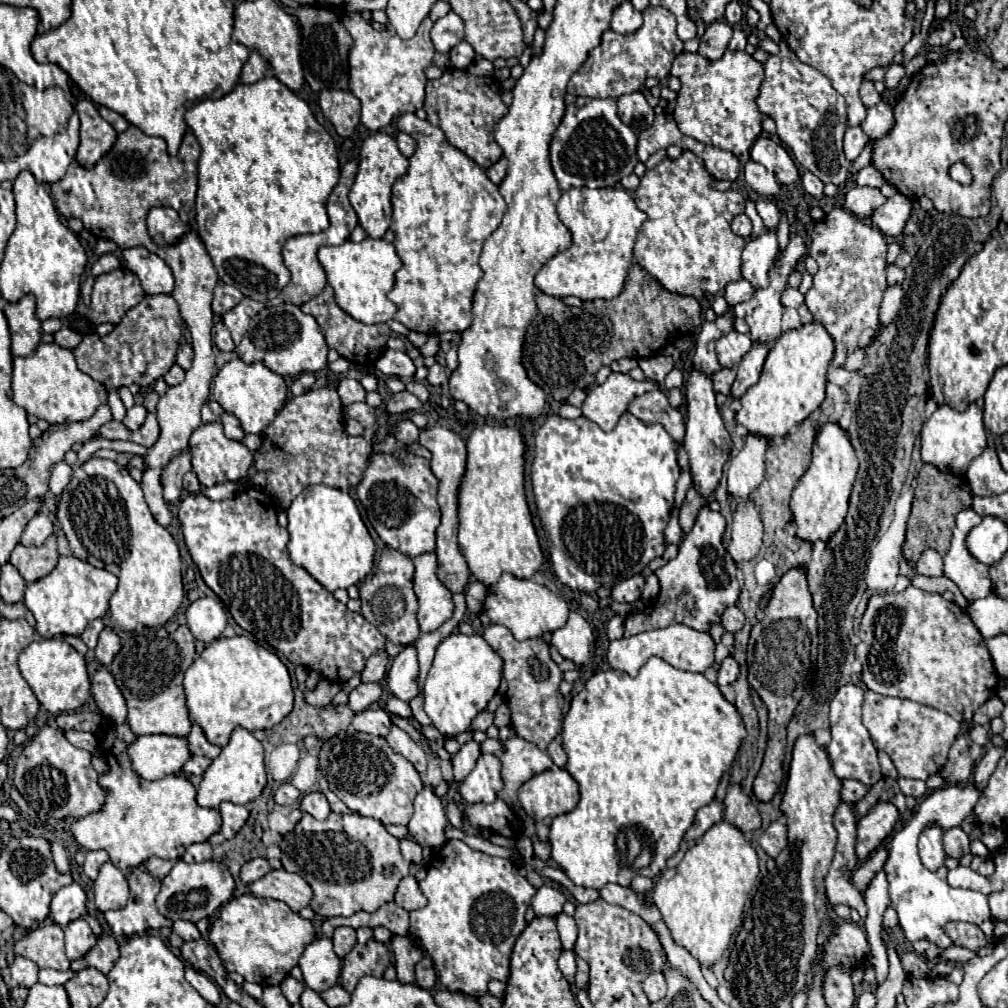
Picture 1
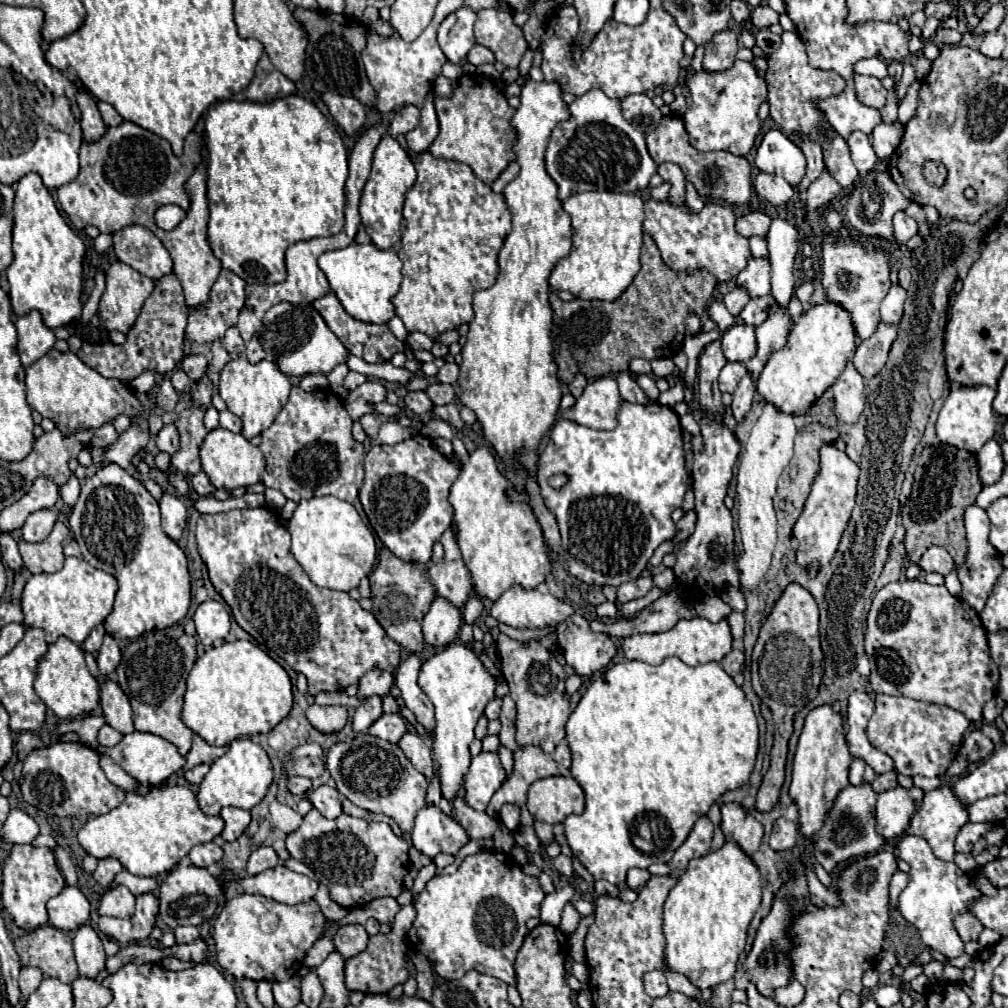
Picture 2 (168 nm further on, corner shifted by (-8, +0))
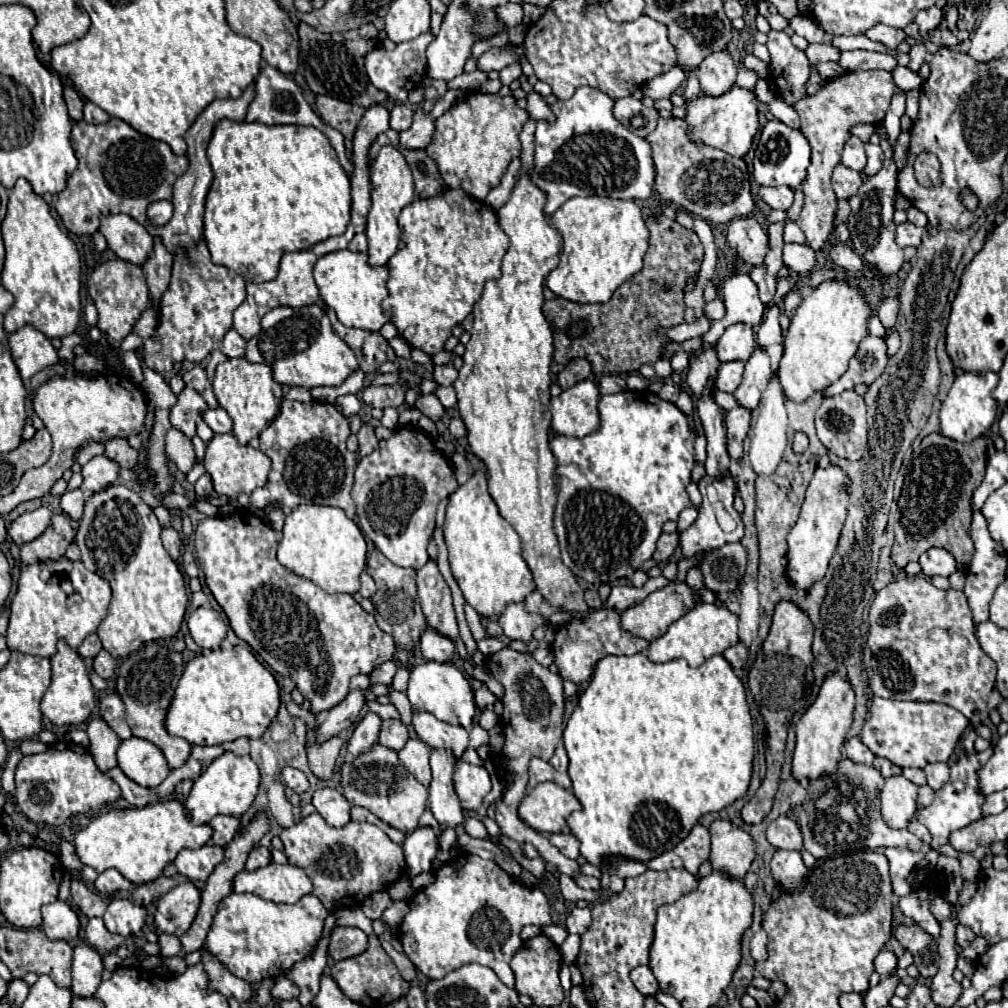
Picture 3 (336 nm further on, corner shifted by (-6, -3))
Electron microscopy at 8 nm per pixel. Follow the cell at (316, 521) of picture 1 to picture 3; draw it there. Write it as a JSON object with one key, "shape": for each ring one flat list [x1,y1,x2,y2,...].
{"shape":[[302,504,292,510,284,524,284,536,278,544,278,560,294,574,312,580,328,594,360,590,358,576,366,568,366,540,354,520,342,508]]}

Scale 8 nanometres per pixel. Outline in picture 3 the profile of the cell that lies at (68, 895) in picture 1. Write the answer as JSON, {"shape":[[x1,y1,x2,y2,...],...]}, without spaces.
{"shape":[[64,900,46,904,42,908,42,930,46,932,46,936,50,936,50,940,70,942,78,938,80,920,76,910]]}

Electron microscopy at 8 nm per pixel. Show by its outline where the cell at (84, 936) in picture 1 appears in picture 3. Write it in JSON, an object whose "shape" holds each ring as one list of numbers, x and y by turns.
{"shape":[[78,944,74,948,72,962,72,994,74,996,94,996,102,980,102,958,90,944]]}

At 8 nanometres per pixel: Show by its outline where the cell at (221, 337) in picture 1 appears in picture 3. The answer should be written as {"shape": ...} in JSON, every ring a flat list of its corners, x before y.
{"shape":[[236,330,226,332,226,336,224,336,222,342,220,342,220,350,222,350,228,358,244,356,244,346,246,346,246,340,242,340,242,336,240,336]]}

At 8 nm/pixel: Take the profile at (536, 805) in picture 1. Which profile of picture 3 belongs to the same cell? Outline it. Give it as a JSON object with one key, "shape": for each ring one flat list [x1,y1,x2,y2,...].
{"shape":[[540,782,524,796,518,814,536,832,550,834,562,832,566,828,566,818,580,808,582,804,570,790,554,782]]}

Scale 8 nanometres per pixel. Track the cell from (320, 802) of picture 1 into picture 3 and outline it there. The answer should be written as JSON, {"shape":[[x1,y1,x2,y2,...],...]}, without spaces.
{"shape":[[332,788,316,790,312,796,312,804,316,812,330,824,330,826,344,826,350,822,350,802]]}

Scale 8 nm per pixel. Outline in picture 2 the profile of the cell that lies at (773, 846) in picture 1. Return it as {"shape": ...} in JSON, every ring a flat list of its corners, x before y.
{"shape":[[780,817,770,833,770,847,774,851,786,851,786,849,794,849,798,839,798,825,794,821,788,821,784,817]]}

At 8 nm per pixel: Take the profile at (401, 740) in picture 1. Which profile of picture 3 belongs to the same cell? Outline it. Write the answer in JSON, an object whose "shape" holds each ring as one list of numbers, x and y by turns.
{"shape":[[410,738,406,742,406,746,398,752,400,762,406,766,406,770,410,774,414,774,414,778,428,786,432,776,430,776,430,766,428,766,428,758,430,758,430,746,418,738]]}

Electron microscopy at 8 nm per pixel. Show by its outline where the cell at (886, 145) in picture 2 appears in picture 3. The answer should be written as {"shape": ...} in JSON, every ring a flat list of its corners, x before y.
{"shape":[[866,144,866,156,868,156,868,164,866,164,866,168,864,168,864,174,868,174,868,176,872,176,872,174,876,174,880,168,882,168,882,164,884,164,884,154,882,154,882,148,878,146,878,144]]}

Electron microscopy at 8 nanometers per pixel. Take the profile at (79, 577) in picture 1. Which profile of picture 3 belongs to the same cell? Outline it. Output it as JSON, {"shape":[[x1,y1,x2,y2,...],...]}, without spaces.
{"shape":[[60,558,56,562,46,560,46,562,32,564,32,566,22,566,18,590,10,604,12,614,10,614,8,634,6,634,8,648,24,652,24,654,36,654,36,656,50,658,56,652,56,642,62,638,70,644,70,648,76,650,82,644,82,640,88,634,96,632,98,624,106,618,108,602,110,602,110,584,104,578,100,578,98,574,86,570,82,562,72,562,68,558]]}

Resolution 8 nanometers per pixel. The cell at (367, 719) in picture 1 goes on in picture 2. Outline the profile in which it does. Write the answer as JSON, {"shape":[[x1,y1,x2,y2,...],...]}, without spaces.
{"shape":[[384,713,368,731,370,735,374,737,380,737,380,739,386,739,390,743,398,743,400,737,406,733,406,723,402,719,400,713,394,713,394,715,388,715]]}

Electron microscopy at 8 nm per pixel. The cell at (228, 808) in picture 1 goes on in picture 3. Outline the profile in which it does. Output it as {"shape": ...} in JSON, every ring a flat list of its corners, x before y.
{"shape":[[216,816,210,822,210,826,214,828,214,836,212,836,210,844,222,846,222,848,226,844,230,844,236,838,236,834,240,832,240,820,236,816]]}

